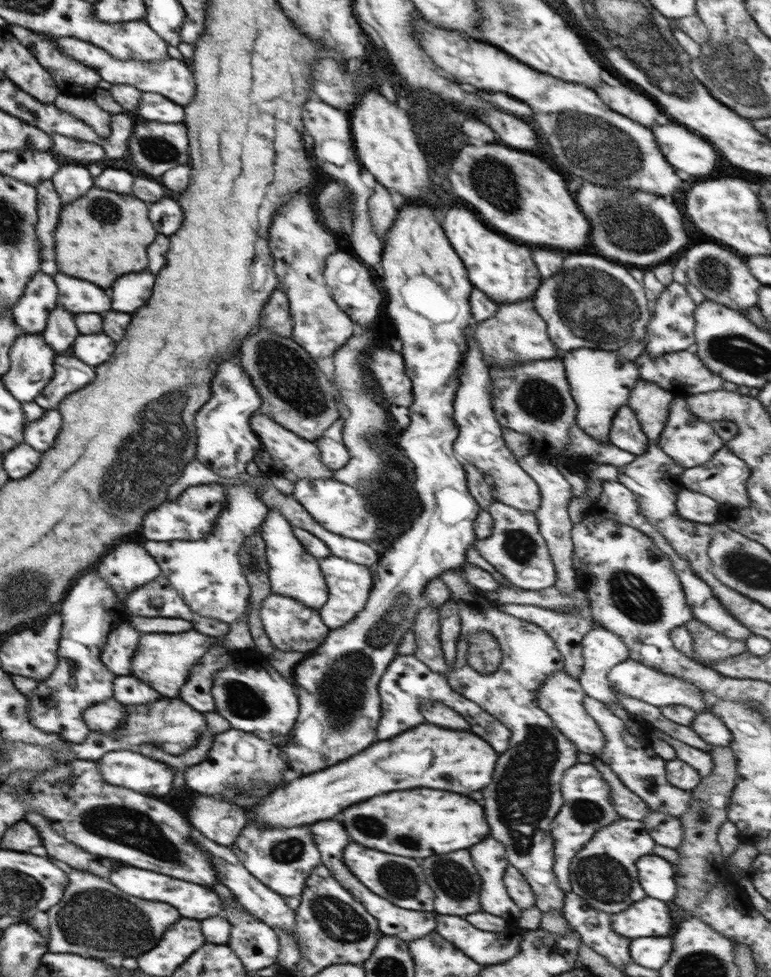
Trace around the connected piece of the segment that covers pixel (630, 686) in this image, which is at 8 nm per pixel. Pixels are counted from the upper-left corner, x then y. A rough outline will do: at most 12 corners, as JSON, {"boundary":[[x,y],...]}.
{"boundary":[[630,658],[610,669],[613,690],[656,708],[710,710],[686,679]]}

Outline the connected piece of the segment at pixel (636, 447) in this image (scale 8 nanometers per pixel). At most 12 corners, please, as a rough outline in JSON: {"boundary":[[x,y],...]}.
{"boundary":[[627,404],[616,411],[609,439],[631,455],[649,447]]}

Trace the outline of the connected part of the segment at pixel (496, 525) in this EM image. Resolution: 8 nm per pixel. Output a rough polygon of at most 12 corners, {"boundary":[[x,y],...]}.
{"boundary":[[496,500],[475,549],[522,590],[557,579],[535,513]]}

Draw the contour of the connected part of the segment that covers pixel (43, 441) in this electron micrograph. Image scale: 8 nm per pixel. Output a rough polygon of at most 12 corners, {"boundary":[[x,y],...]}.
{"boundary":[[58,409],[24,426],[24,442],[38,452],[52,448],[62,426]]}

